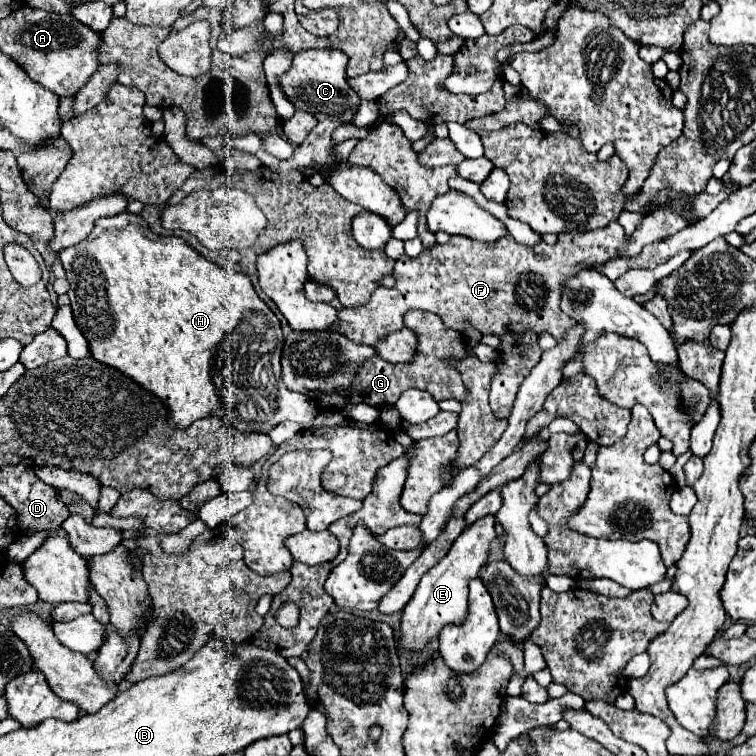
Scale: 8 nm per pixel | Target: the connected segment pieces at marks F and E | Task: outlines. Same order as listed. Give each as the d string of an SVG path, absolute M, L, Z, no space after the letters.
M673 200L667 208L649 212L631 236L625 236L623 226L613 222L597 232L563 232L553 246L547 242L523 246L509 234L489 244L467 236L451 236L449 242L435 244L417 258L401 256L395 262L395 286L379 286L365 308L341 308L341 320L333 330L345 332L357 344L375 346L377 340L405 328L403 318L409 310L427 310L435 312L447 328L457 332L465 332L465 326L473 326L481 334L497 336L503 336L507 330L519 336L525 332L535 332L537 336L549 332L561 342L567 332L577 326L577 320L561 314L561 284L581 270L601 266L621 256L637 256L643 246L661 242L665 236L691 226L693 222L687 220L685 212L687 204Z
M489 514L469 528L463 530L463 534L453 542L447 556L435 564L419 582L413 598L409 600L407 608L401 616L401 638L399 638L399 650L403 656L411 656L413 652L419 652L427 646L431 646L431 640L439 636L439 632L445 626L457 626L461 624L469 614L469 582L477 578L483 564L487 564L489 558L489 544L495 538L495 516Z

